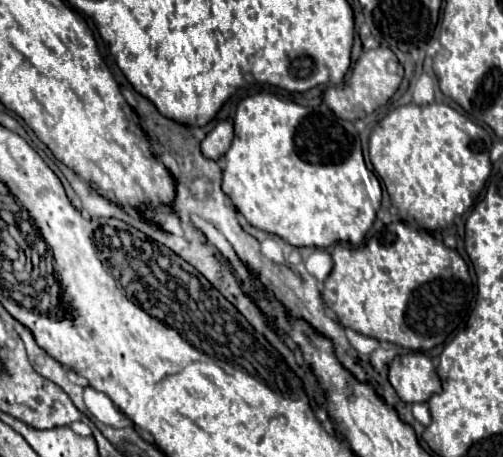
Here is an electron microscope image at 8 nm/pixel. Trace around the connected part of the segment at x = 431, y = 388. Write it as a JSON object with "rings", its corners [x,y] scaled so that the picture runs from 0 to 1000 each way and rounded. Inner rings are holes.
{"rings":[[[797,772],[773,799],[773,838],[809,882],[845,882],[877,856],[877,834],[857,786],[841,772]]]}

